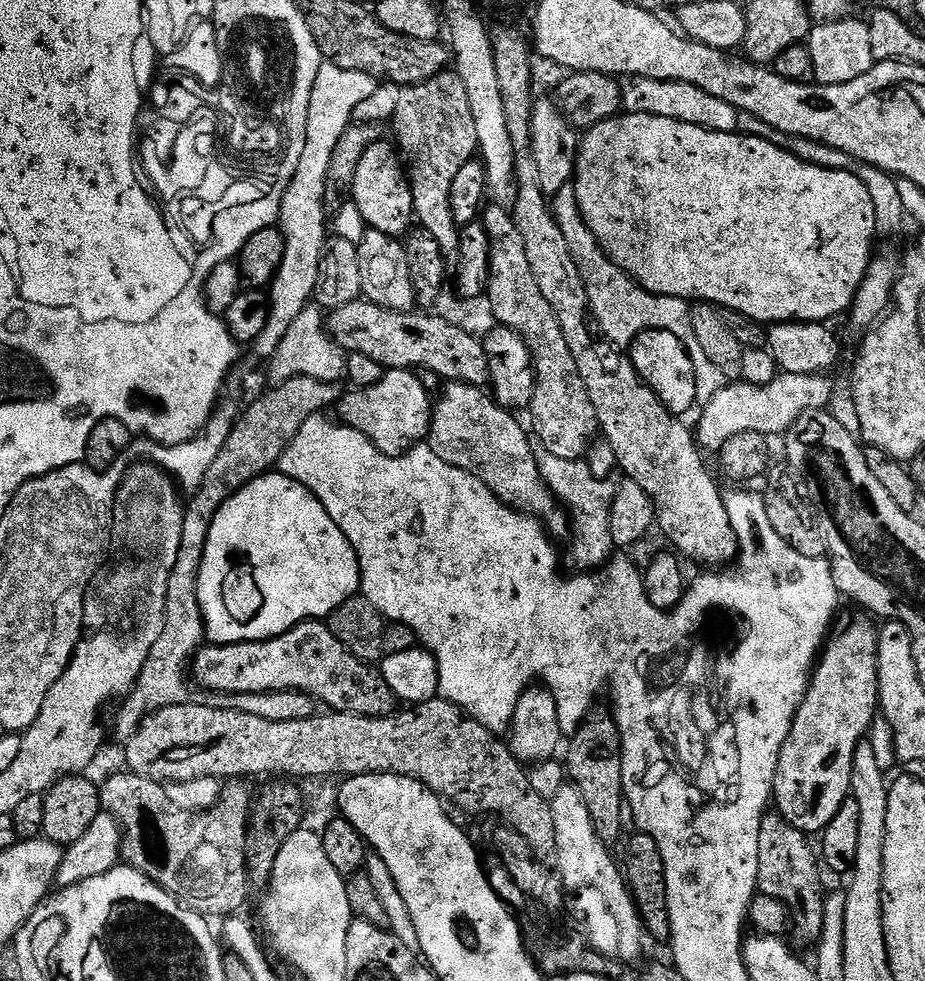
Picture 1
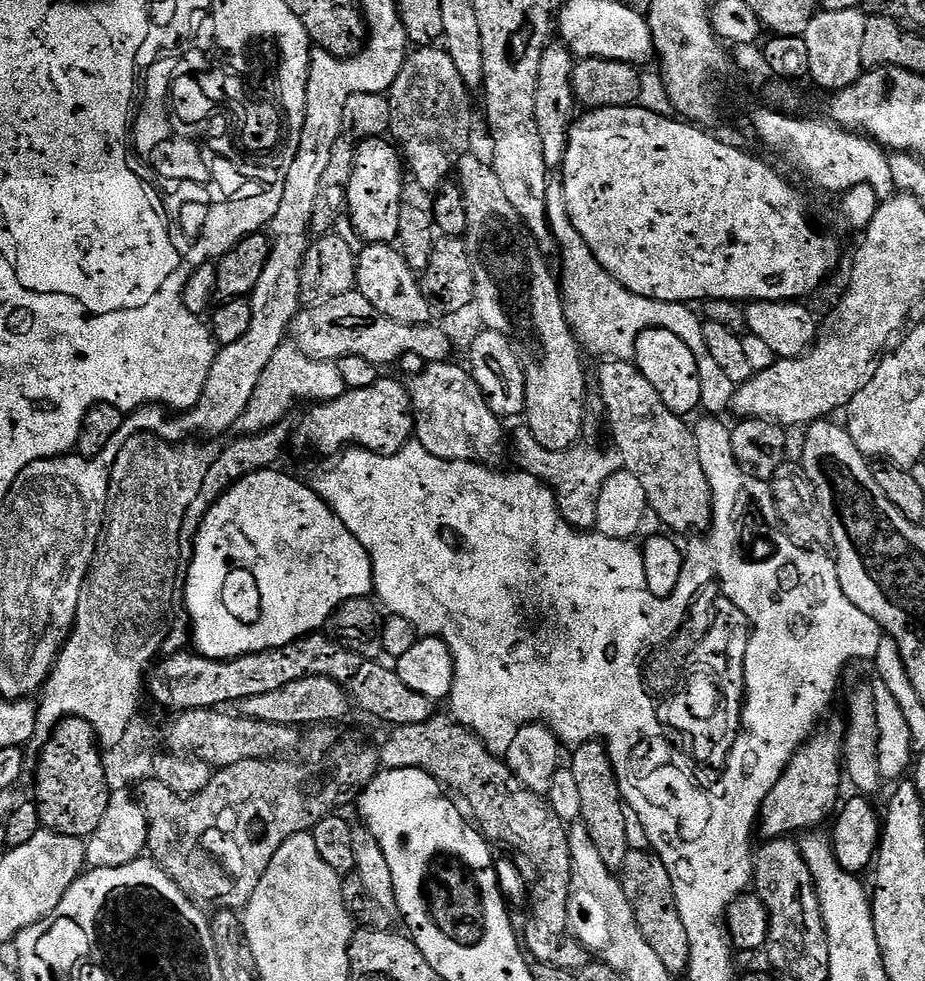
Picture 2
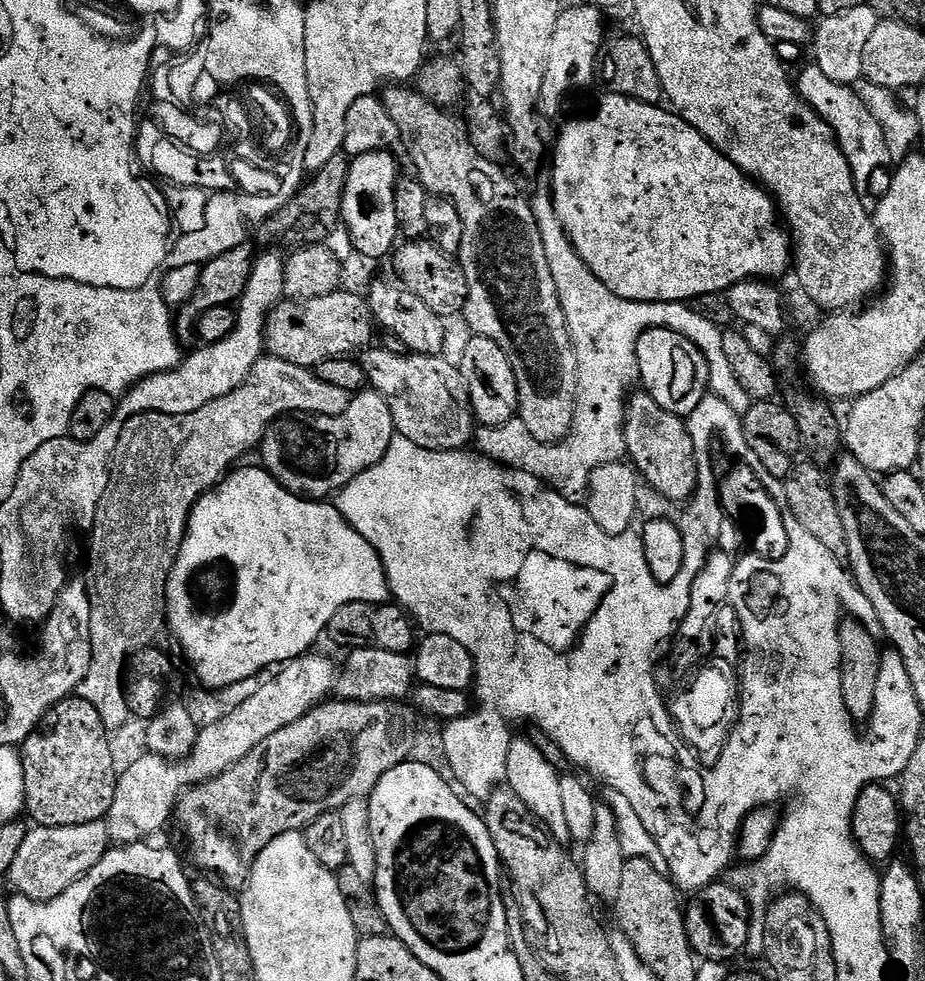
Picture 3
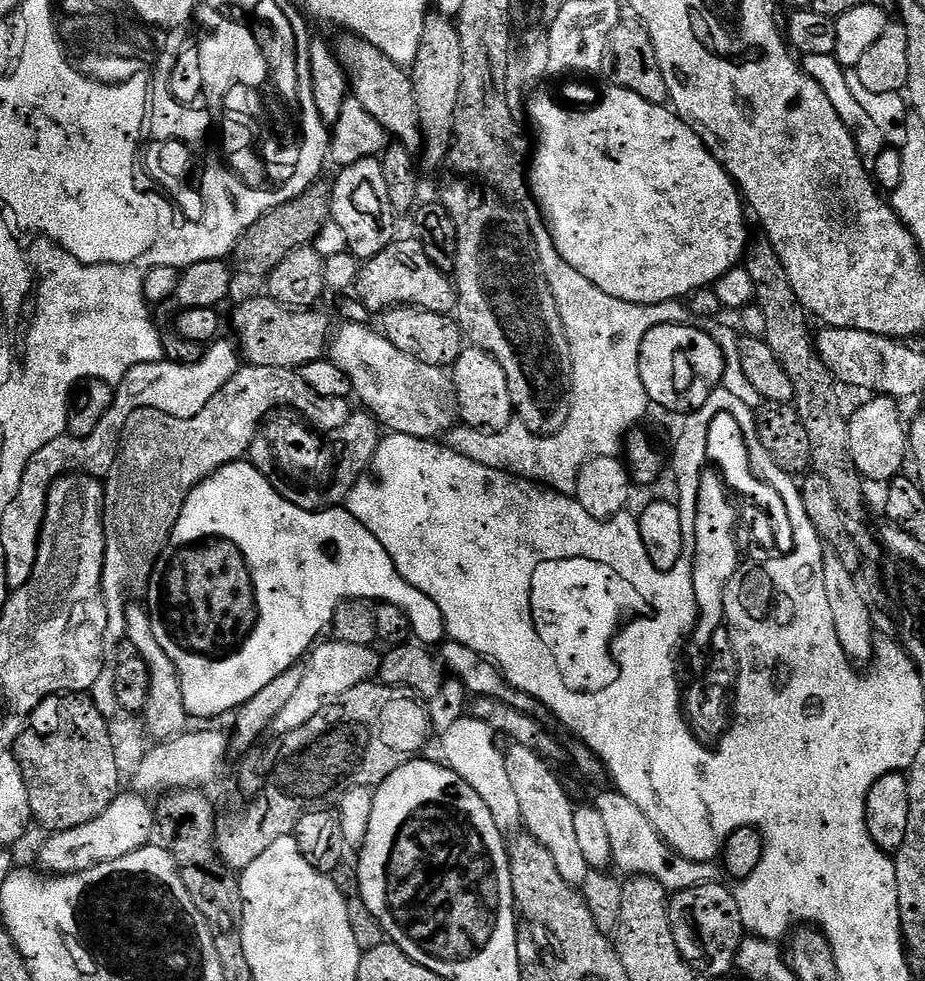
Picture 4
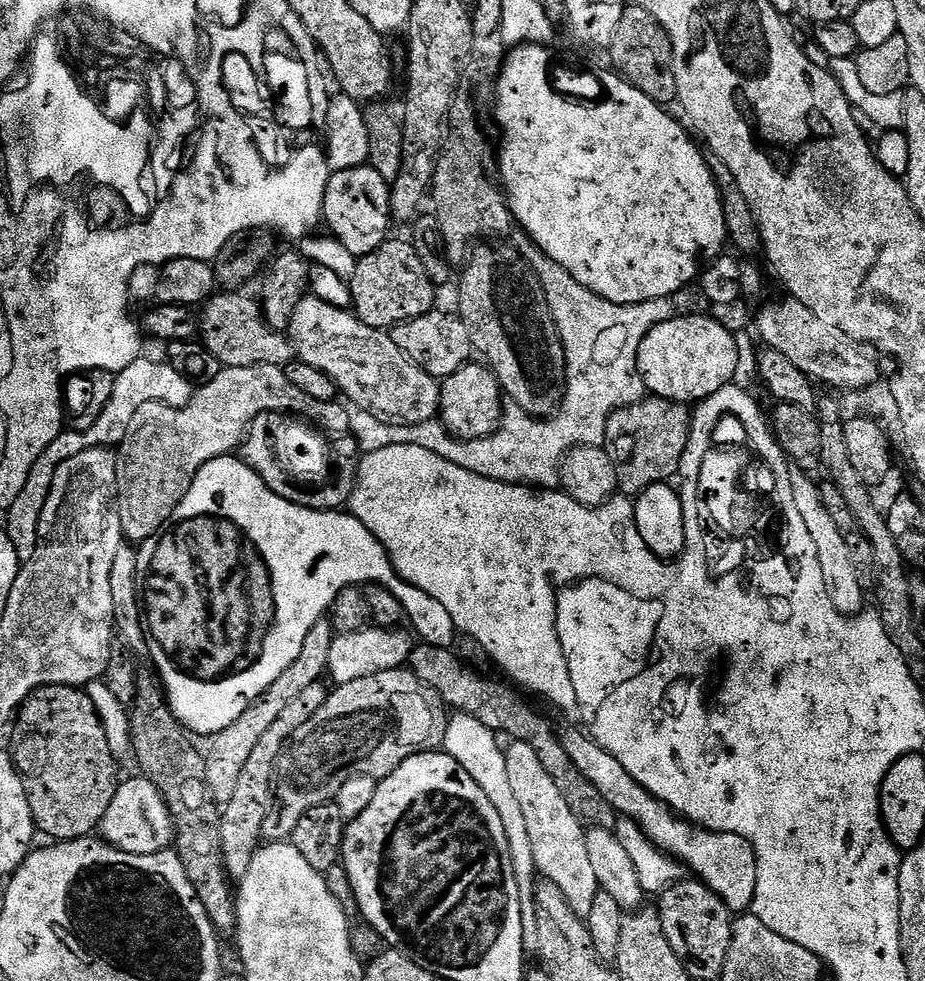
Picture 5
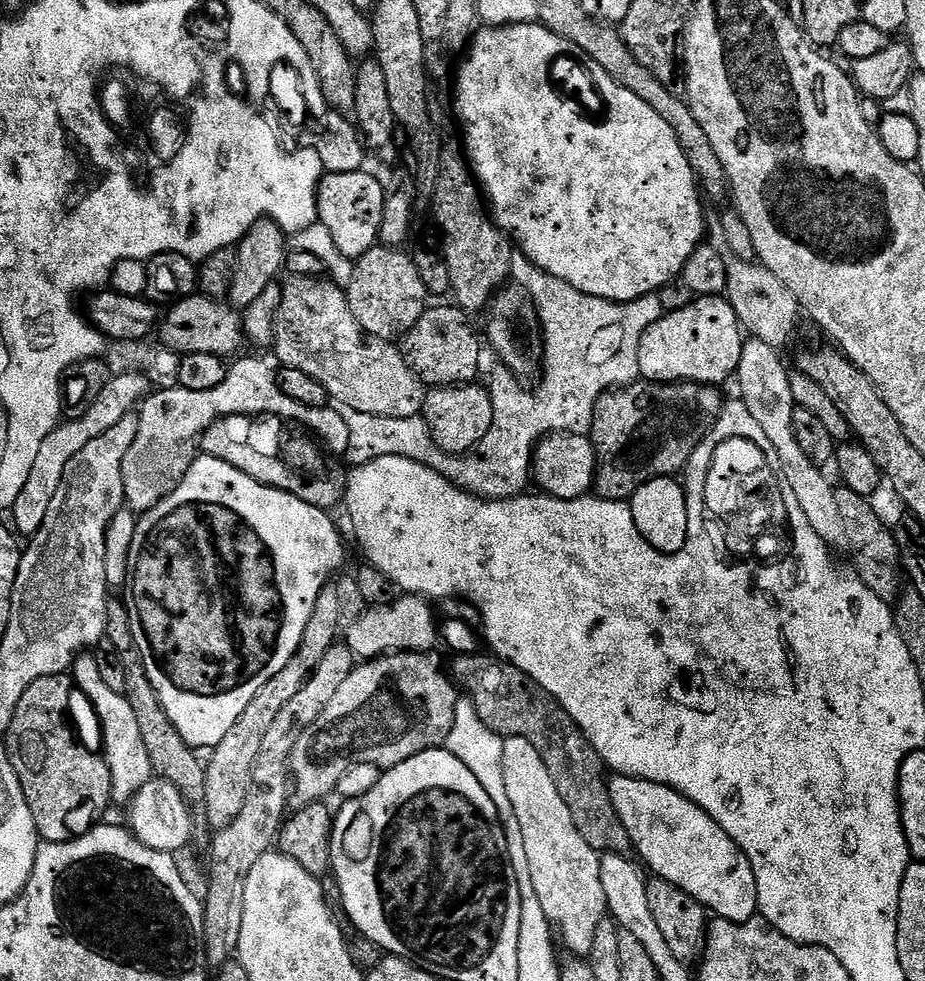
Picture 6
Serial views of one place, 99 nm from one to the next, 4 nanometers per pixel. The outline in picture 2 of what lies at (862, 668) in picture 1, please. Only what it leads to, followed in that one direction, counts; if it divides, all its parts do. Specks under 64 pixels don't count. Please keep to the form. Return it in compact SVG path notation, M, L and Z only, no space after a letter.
M843 723L832 724L829 728L823 728L821 727L819 731L809 736L801 744L800 748L793 754L791 760L788 761L786 770L778 778L778 782L774 782L770 794L766 794L758 817L758 832L759 835L760 832L764 835L763 839L765 841L791 837L793 834L796 834L792 832L798 831L799 828L808 828L804 830L819 829L816 827L828 815L831 817L837 811L838 805L842 800L842 795L840 796L840 780L842 784L842 753L844 751L845 725Z

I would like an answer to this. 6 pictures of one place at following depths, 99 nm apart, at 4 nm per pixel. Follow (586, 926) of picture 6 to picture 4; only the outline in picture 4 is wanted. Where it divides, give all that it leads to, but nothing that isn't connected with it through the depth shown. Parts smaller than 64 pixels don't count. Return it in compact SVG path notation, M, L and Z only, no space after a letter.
M512 744L504 752L507 776L510 777L510 786L514 786L514 795L520 803L520 818L523 827L540 842L554 858L554 866L558 866L558 874L566 878L573 886L583 885L588 877L589 866L582 854L578 837L574 831L574 803L568 797L566 789L560 785L555 776L553 765L547 764L534 750L526 750L526 746Z

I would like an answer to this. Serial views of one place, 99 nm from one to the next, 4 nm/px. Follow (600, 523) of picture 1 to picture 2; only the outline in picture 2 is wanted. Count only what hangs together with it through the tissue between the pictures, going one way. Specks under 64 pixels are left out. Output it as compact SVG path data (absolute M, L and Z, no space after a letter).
M520 426L516 433L511 433L510 444L516 447L516 460L521 469L536 476L548 485L560 507L560 515L566 518L571 528L577 530L592 530L596 527L598 514L598 494L606 482L616 472L624 468L624 460L615 450L603 452L592 444L581 442L575 448L568 448L564 452L546 450L534 438L534 434L527 426Z

